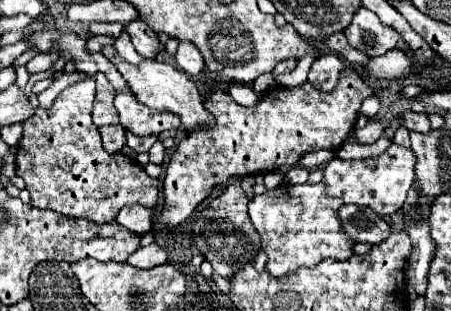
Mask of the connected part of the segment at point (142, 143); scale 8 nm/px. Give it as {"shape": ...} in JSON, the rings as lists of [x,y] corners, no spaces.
{"shape":[[[126,129],[126,145],[128,145],[130,149],[134,149],[136,153],[146,153],[146,151],[150,151],[150,147],[152,147],[156,141],[158,141],[158,135],[138,137],[138,135],[134,135],[134,133],[130,133],[130,131]]]}

